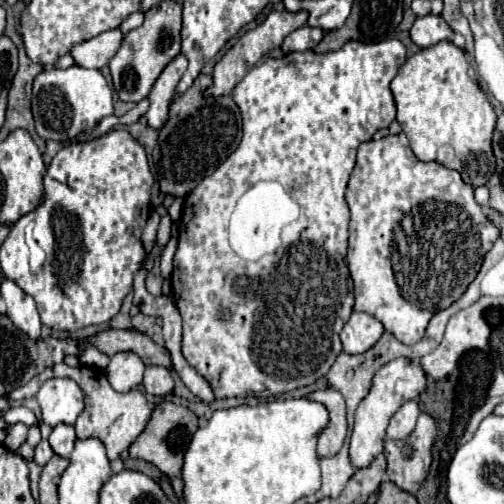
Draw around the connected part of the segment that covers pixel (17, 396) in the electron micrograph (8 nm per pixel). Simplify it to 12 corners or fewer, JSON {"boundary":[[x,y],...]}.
{"boundary":[[54,364],[6,398],[28,400],[54,376],[84,392],[78,438],[118,458],[152,408],[140,390],[116,392],[102,370]]}

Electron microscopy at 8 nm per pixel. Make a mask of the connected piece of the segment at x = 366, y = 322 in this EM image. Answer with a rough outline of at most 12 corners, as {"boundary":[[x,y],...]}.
{"boundary":[[352,312],[340,338],[344,352],[362,354],[384,326],[366,312]]}

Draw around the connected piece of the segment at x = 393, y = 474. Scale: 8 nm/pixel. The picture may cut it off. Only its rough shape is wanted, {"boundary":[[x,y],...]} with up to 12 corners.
{"boundary":[[420,414],[404,440],[386,440],[386,476],[416,494],[432,462],[436,424]]}

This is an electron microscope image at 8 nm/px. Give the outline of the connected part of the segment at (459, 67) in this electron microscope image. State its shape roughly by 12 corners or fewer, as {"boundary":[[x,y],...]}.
{"boundary":[[462,48],[416,52],[390,88],[418,160],[472,186],[496,114]]}

